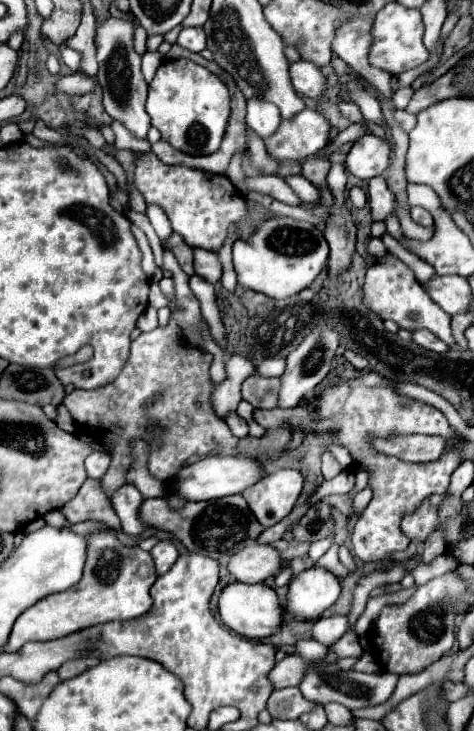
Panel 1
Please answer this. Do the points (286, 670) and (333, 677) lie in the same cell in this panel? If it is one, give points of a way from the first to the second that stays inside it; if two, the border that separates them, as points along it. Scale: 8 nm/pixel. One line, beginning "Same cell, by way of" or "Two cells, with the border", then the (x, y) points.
Two cells, with the border (298, 687), (299, 683), (303, 680), (303, 675), (306, 675), (307, 671), (310, 671), (313, 667)

